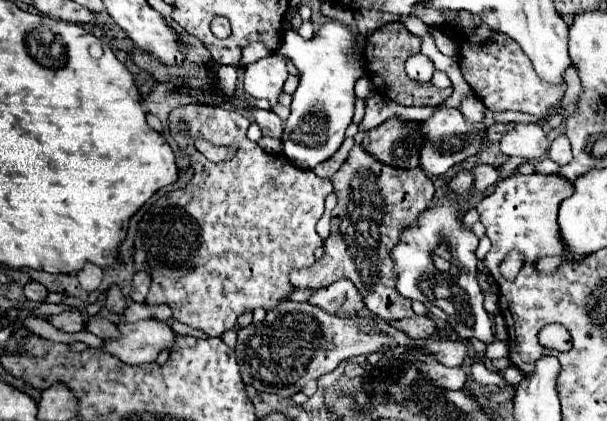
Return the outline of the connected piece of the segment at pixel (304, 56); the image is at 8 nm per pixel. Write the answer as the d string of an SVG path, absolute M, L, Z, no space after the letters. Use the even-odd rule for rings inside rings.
M330 20L316 32L314 38L304 40L286 32L282 46L276 50L288 58L300 76L300 84L292 96L290 116L284 126L284 154L302 170L312 170L316 164L328 160L342 144L344 132L354 116L354 84L366 76L364 62L354 56L360 50L358 38L342 22Z

